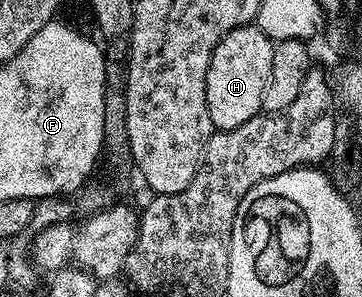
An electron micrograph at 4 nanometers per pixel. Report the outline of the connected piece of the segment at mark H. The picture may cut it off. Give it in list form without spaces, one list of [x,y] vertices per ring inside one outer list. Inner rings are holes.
[[[255,24],[228,32],[216,44],[206,77],[208,116],[212,116],[215,131],[240,128],[240,124],[248,124],[248,120],[263,113],[264,88],[268,88],[272,76],[274,44],[275,39]]]

